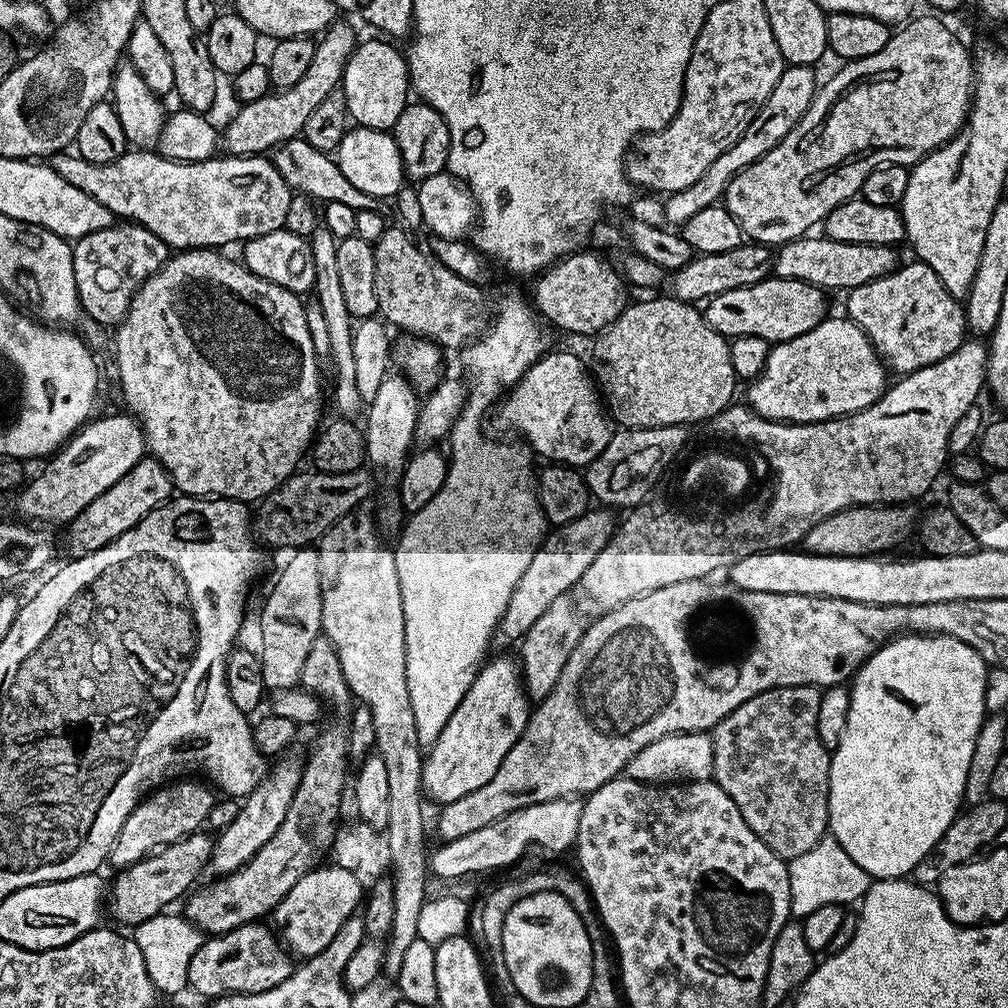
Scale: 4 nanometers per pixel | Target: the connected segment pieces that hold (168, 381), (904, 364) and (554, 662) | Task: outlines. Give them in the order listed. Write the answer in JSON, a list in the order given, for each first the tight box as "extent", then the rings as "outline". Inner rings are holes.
[{"extent":[114,248,322,502],"outline":[[[194,248],[191,250],[180,250],[175,253],[160,269],[134,294],[130,302],[128,312],[124,315],[123,320],[114,328],[114,357],[116,356],[116,372],[120,375],[120,392],[124,395],[124,400],[128,403],[127,411],[135,416],[144,430],[144,442],[151,459],[157,460],[172,479],[175,491],[185,496],[194,496],[197,498],[223,498],[225,500],[238,500],[241,502],[260,502],[264,497],[275,491],[285,479],[295,473],[301,467],[300,459],[305,459],[310,445],[314,439],[314,433],[317,431],[318,423],[316,419],[320,416],[320,368],[322,362],[315,356],[313,339],[310,336],[310,329],[306,322],[305,301],[297,293],[286,290],[274,282],[266,282],[258,278],[243,263],[227,260],[226,257],[220,256],[219,251],[211,248]]]},{"extent":[847,263,966,374],"outline":[[[911,263],[847,293],[847,319],[868,335],[880,359],[896,374],[917,372],[927,364],[938,362],[946,354],[954,354],[966,339],[965,309],[961,301],[948,293],[930,266]]]},{"extent":[518,595,585,701],"outline":[[[567,595],[554,598],[554,602],[550,602],[550,606],[547,607],[546,614],[542,614],[542,618],[538,618],[534,626],[530,626],[519,645],[521,648],[518,660],[522,665],[522,683],[533,701],[544,700],[550,694],[550,690],[554,690],[570,654],[574,654],[574,646],[578,646],[578,642],[584,636],[585,625],[580,624],[581,613],[577,605],[573,601],[572,605],[569,600]]]}]

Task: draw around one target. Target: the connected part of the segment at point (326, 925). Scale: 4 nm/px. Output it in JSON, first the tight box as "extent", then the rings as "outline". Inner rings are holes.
{"extent":[274,866,362,957],"outline":[[[319,866],[306,873],[282,898],[274,911],[274,928],[279,939],[286,945],[289,953],[297,957],[317,956],[322,950],[326,950],[342,924],[353,919],[352,911],[361,907],[362,887],[355,874],[337,866],[329,867]]]}

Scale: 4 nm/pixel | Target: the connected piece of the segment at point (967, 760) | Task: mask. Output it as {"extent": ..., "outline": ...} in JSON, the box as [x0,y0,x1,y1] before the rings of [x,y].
{"extent":[828,634,990,880],"outline":[[[909,634],[898,636],[880,645],[867,660],[860,671],[856,673],[850,684],[850,706],[848,707],[848,721],[844,733],[840,736],[840,743],[835,745],[828,765],[828,832],[840,843],[842,850],[862,866],[868,875],[876,880],[894,880],[911,874],[918,862],[926,858],[932,847],[940,841],[942,834],[955,822],[961,811],[960,804],[964,800],[964,787],[968,771],[974,758],[974,742],[978,738],[980,728],[986,719],[984,695],[986,682],[990,671],[989,665],[984,665],[985,657],[977,649],[966,642],[958,642],[953,636],[917,636]]]}

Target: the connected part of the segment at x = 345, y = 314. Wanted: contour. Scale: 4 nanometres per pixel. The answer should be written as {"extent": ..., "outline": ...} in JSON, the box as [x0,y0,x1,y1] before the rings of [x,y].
{"extent":[310,226,362,417],"outline":[[[323,226],[316,228],[310,237],[314,254],[314,272],[316,286],[314,300],[321,304],[322,315],[326,318],[327,333],[330,334],[330,365],[336,371],[336,408],[341,417],[355,417],[355,412],[362,408],[358,394],[358,381],[354,371],[354,319],[346,308],[342,294],[341,281],[337,271],[338,241],[336,235]]]}

